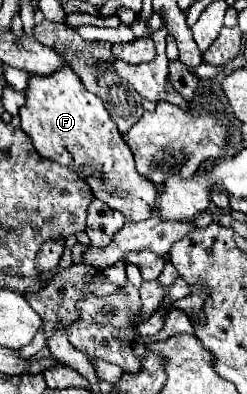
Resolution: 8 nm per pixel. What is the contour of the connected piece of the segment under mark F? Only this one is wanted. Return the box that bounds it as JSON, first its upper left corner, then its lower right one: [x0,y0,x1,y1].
[19,66,159,222]

